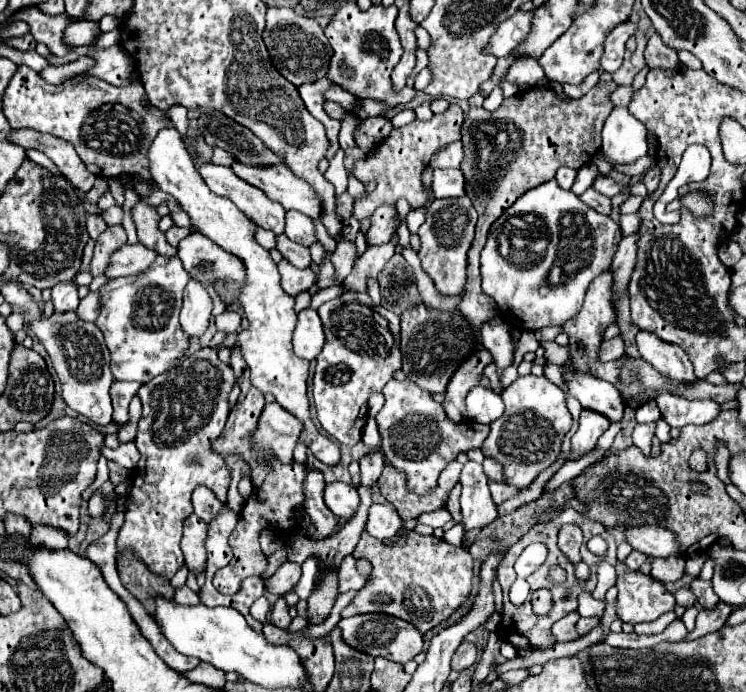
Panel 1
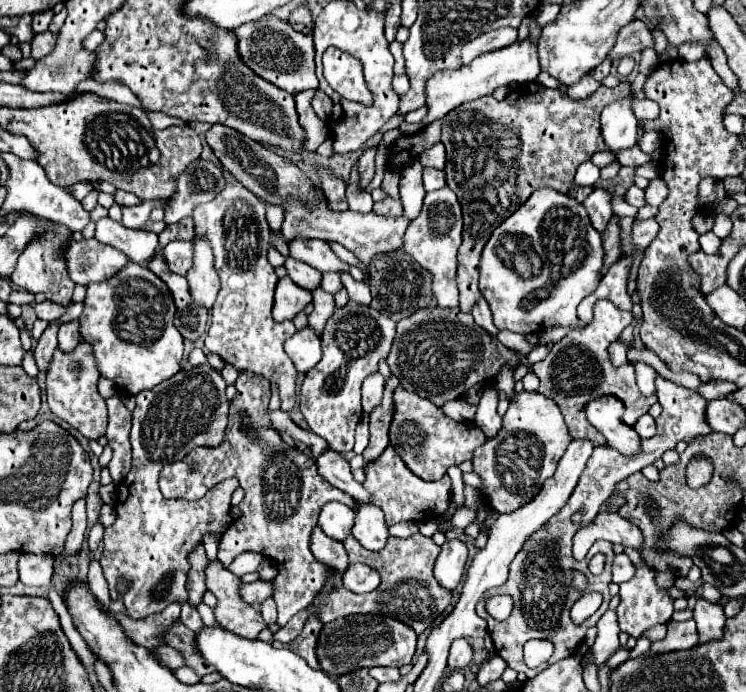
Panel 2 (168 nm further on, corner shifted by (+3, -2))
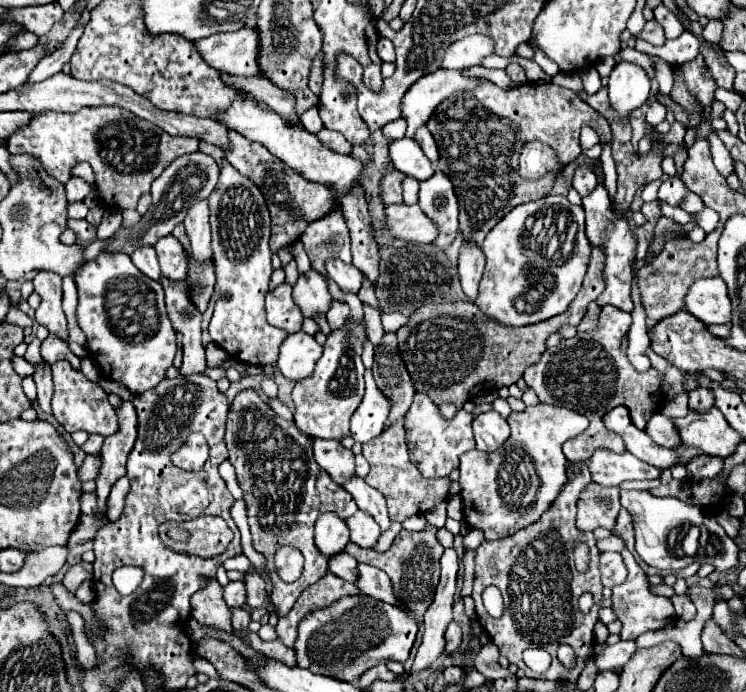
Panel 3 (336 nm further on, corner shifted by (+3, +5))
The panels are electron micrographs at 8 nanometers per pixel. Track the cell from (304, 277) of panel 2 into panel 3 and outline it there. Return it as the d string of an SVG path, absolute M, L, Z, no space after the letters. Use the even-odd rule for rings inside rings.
M308 271L306 275L300 275L298 283L294 285L292 299L298 305L298 309L302 311L302 315L310 319L316 315L326 315L332 305L328 283L316 271Z

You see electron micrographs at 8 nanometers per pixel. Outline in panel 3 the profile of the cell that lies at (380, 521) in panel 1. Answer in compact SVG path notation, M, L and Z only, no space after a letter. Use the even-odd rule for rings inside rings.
M358 511L350 519L346 519L346 525L350 529L350 541L358 547L372 547L380 537L380 527L364 511Z

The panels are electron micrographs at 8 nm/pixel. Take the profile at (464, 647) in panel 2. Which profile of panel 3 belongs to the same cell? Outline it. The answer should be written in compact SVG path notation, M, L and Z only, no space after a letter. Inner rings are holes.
M450 621L444 637L446 637L446 653L448 655L456 653L460 649L460 645L462 645L462 629L460 629L460 625L456 621Z

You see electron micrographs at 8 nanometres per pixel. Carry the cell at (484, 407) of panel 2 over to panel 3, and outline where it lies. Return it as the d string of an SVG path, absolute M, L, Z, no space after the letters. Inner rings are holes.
M488 411L478 415L472 421L472 431L474 431L474 441L476 449L492 453L504 445L504 441L510 437L510 427L504 417L500 417L496 411Z

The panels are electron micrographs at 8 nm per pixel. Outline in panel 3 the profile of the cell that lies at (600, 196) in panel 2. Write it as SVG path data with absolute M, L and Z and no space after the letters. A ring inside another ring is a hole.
M598 185L588 197L582 199L582 207L586 211L586 237L592 247L602 247L604 251L604 271L602 279L606 283L604 291L596 299L596 305L602 309L604 305L612 305L622 311L632 309L632 299L630 299L630 281L632 281L632 259L636 257L636 243L628 231L628 223L622 217L616 217L612 213L612 203L608 199L608 191L604 185Z

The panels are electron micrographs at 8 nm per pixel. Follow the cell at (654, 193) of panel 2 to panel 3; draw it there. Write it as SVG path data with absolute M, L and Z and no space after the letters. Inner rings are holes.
M672 177L668 181L664 181L660 185L660 191L658 191L658 199L672 205L672 207L678 207L678 203L684 199L684 195L688 193L688 189L684 187L682 179L680 177Z

